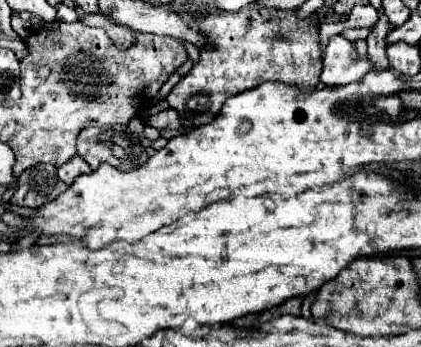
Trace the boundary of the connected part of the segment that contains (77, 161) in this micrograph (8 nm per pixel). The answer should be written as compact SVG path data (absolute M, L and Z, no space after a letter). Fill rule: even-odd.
M79 155L71 157L67 163L63 163L63 165L57 167L57 175L59 175L67 185L71 185L75 177L79 177L79 175L83 175L83 173L89 173L89 171L91 171L91 167L89 167L87 161L83 161L83 157L79 157Z

